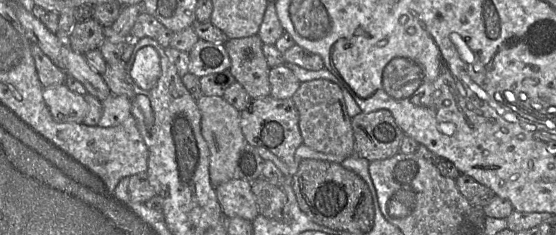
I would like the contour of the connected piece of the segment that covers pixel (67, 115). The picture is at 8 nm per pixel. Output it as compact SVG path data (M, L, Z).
M65 84L45 87L42 94L54 121L82 123L88 112L83 95L71 91Z

